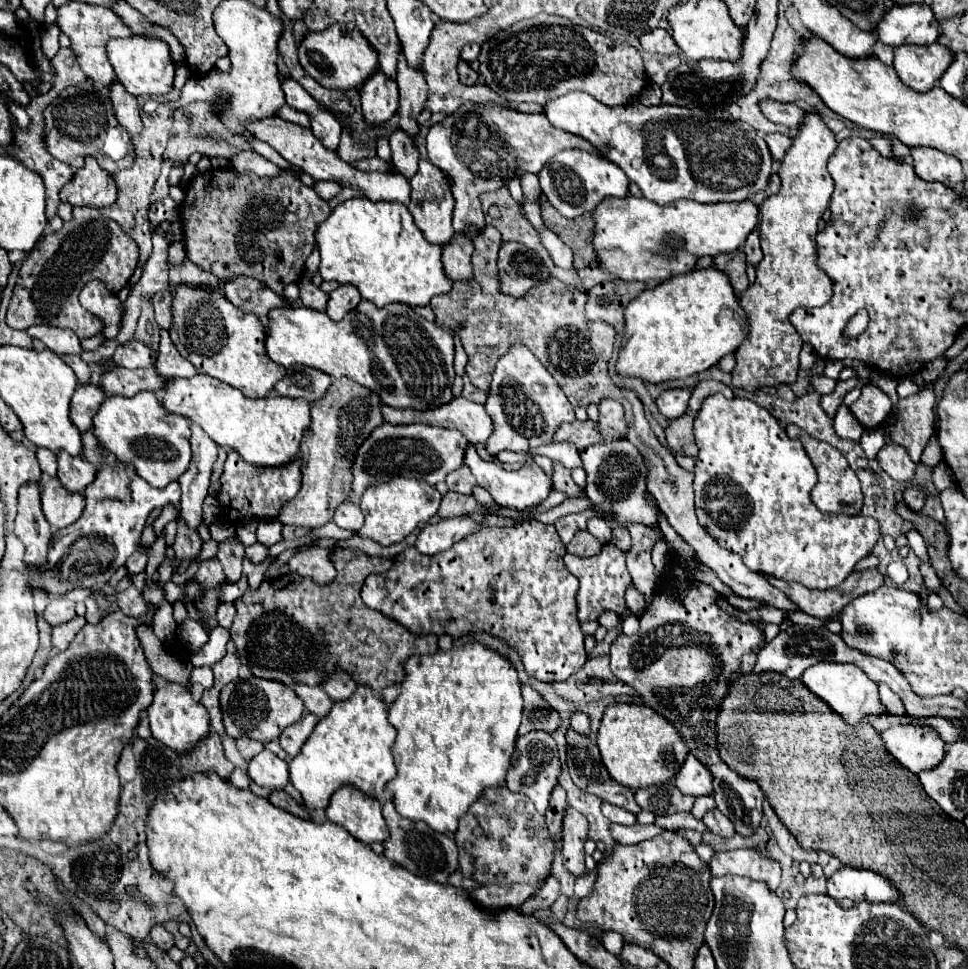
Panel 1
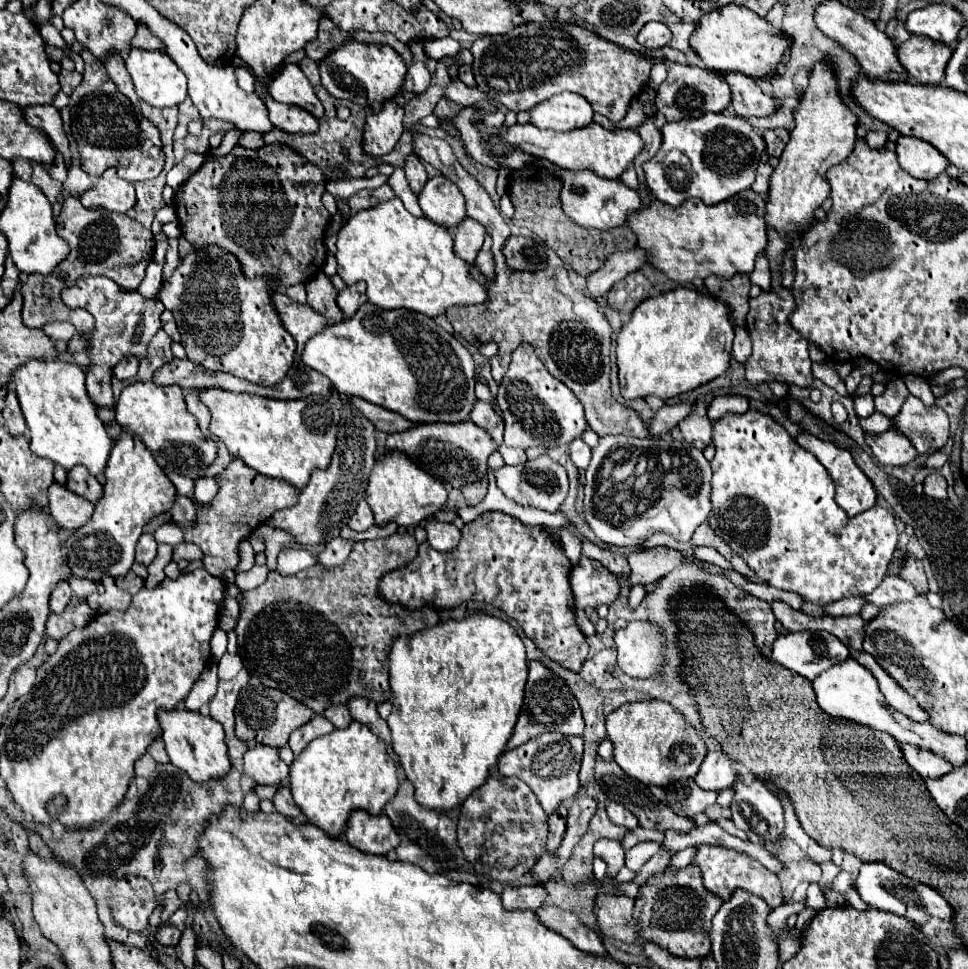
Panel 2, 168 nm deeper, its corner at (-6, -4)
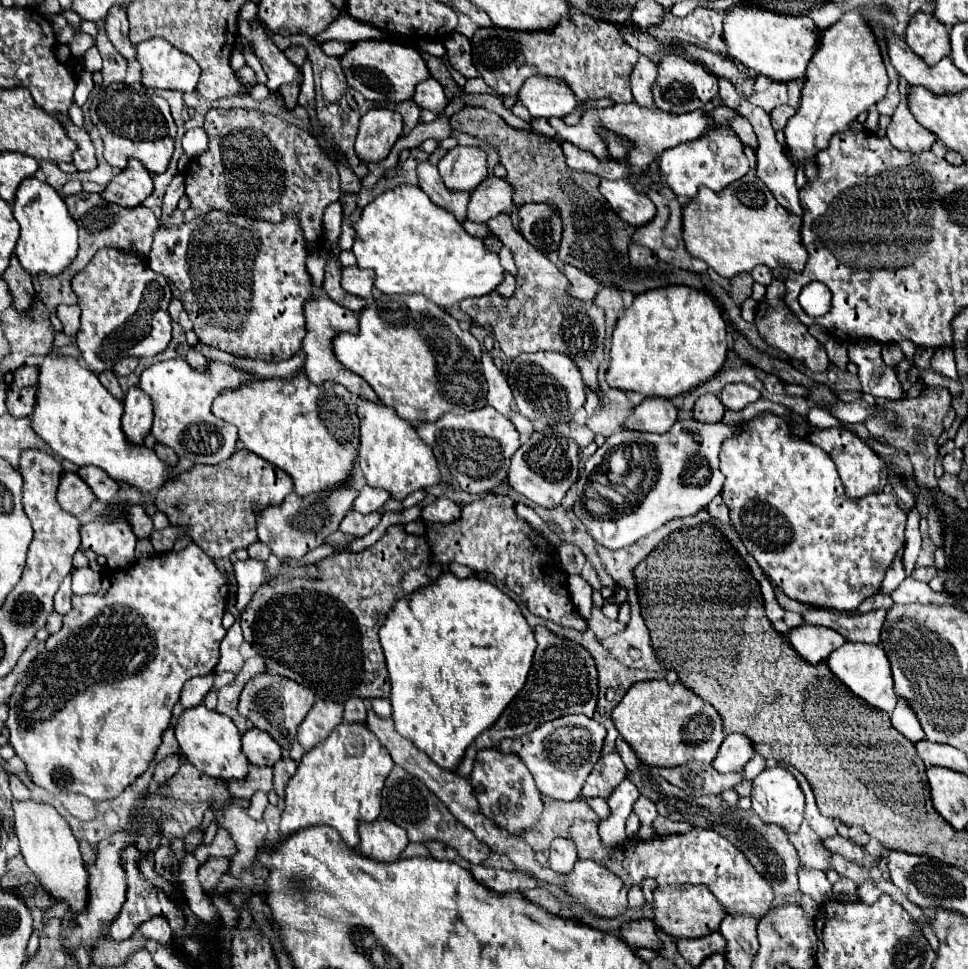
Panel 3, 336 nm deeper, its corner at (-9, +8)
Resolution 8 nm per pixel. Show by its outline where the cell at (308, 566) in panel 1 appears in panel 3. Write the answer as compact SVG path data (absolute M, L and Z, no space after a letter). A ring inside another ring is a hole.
M349 511L345 515L345 519L341 521L341 525L339 525L339 531L343 531L345 535L351 535L351 537L363 537L371 529L377 527L379 519L381 519L381 515L377 511L369 513L369 515L361 515L361 513Z

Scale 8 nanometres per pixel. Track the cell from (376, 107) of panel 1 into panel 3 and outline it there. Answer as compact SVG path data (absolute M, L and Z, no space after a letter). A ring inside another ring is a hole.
M367 111L359 121L355 151L363 163L381 161L403 131L403 119L397 111Z

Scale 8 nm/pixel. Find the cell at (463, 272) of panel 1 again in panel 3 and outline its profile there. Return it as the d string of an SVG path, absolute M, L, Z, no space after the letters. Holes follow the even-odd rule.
M485 179L469 199L467 219L475 223L485 223L499 213L511 213L511 187L505 179Z

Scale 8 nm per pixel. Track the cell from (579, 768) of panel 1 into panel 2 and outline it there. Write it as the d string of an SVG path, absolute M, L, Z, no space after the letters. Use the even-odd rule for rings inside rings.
M596 759L596 779L600 781L604 793L608 799L624 805L628 811L632 811L636 815L636 819L640 821L642 827L648 827L648 829L660 829L660 831L668 831L668 829L676 829L676 831L690 831L696 827L696 823L688 817L682 817L682 815L676 815L672 809L668 809L668 805L664 805L662 801L656 801L648 789L648 785L640 785L640 781L628 777L614 761L606 763L604 759Z

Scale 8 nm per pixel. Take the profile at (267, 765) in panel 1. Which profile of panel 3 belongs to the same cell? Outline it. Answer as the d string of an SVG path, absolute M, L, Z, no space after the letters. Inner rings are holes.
M257 727L249 729L243 735L243 753L247 755L251 765L257 767L273 767L283 755L277 741L267 731L261 731Z

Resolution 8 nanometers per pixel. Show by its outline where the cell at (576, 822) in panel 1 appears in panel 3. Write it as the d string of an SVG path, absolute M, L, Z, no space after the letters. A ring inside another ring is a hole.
M637 919L631 923L625 923L621 927L621 933L631 947L647 947L647 949L659 949L661 939L655 933L655 925L651 919Z

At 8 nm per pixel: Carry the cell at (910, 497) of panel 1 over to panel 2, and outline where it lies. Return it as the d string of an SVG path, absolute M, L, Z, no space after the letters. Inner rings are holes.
M938 471L930 473L930 475L926 477L926 481L924 481L924 493L926 493L928 497L932 497L932 499L944 501L944 499L948 497L948 495L946 495L946 487L948 487L948 481L946 481Z

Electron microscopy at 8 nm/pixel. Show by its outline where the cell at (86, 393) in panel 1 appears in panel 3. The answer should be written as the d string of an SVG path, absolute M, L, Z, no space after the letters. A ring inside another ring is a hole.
M101 249L99 253L95 253L89 265L73 277L71 287L79 297L81 307L81 327L77 331L77 347L81 349L87 367L97 375L111 369L113 365L111 361L115 361L113 353L121 353L121 347L123 353L141 353L141 357L151 357L167 349L171 341L171 317L167 313L171 301L171 289L163 277L147 269L147 261L143 257L115 249Z

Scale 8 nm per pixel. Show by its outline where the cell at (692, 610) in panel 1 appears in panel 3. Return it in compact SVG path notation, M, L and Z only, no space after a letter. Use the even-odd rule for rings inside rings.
M773 765L763 769L755 779L753 779L753 789L751 789L751 809L761 817L765 823L775 823L779 825L785 833L797 833L799 825L803 821L803 807L805 807L805 795L797 783L797 779L781 765Z

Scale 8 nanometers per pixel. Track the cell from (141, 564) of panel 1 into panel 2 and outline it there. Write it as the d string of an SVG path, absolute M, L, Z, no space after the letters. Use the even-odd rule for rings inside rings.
M142 533L140 541L136 545L136 561L142 563L142 565L150 565L154 561L154 557L156 557L157 545L152 535Z

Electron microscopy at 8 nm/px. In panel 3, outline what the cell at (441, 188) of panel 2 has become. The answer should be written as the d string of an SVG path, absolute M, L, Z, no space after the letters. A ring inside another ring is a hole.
M455 147L447 151L437 167L443 185L453 193L471 193L487 179L487 161L479 147Z

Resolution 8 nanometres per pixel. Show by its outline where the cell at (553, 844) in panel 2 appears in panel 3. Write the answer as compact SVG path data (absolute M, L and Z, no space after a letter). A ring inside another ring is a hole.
M557 837L551 843L549 849L549 865L557 873L569 873L573 869L573 863L577 861L577 849L571 845L571 841Z

